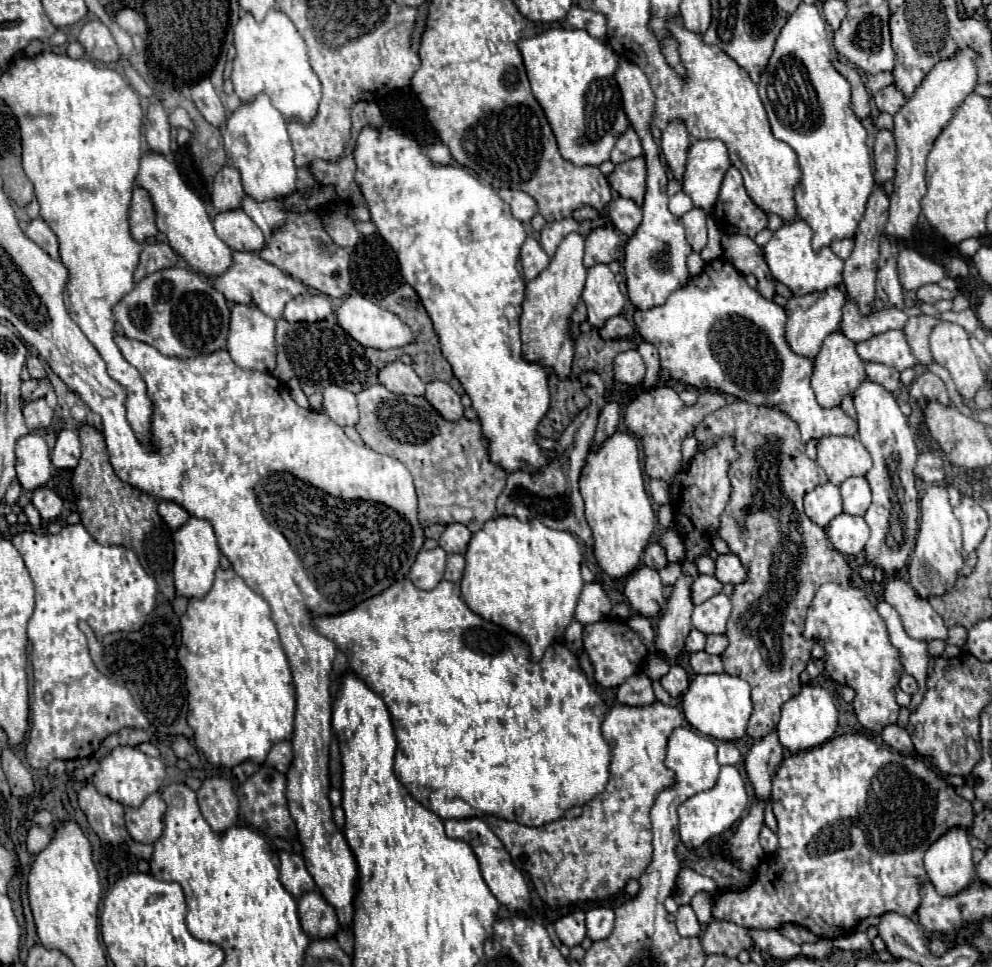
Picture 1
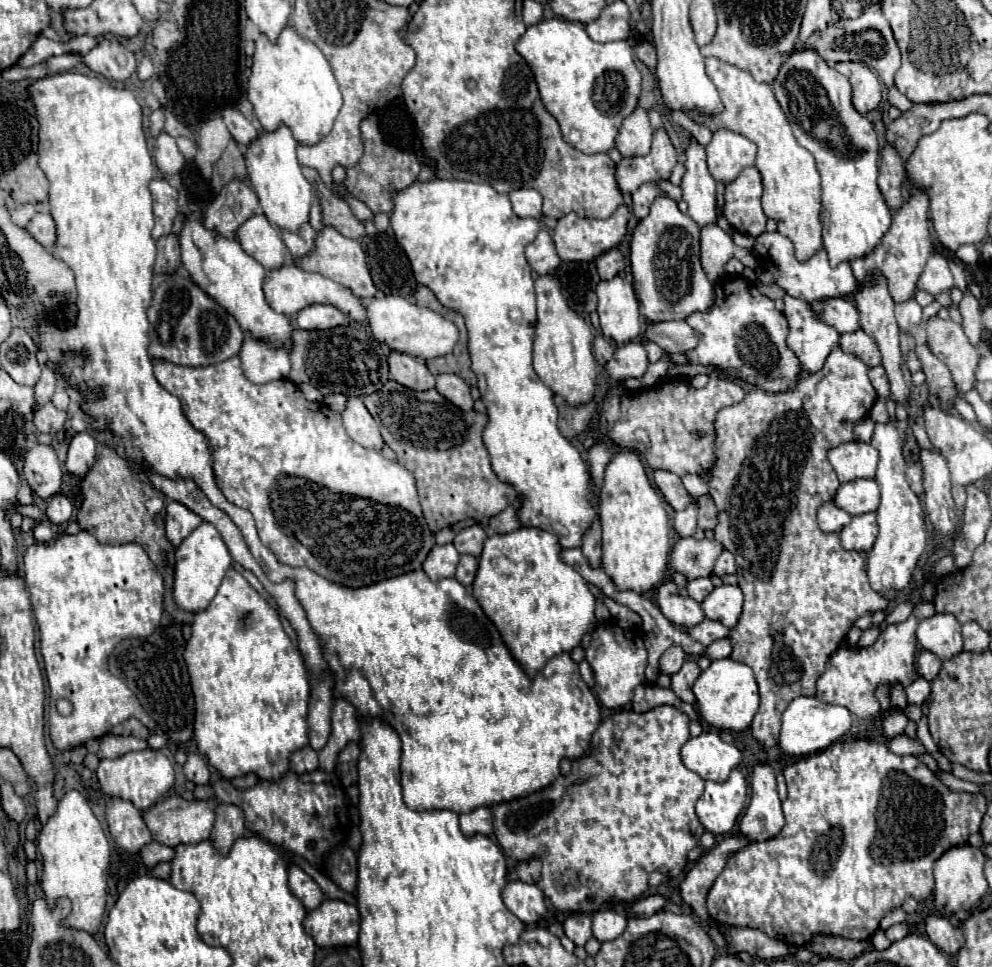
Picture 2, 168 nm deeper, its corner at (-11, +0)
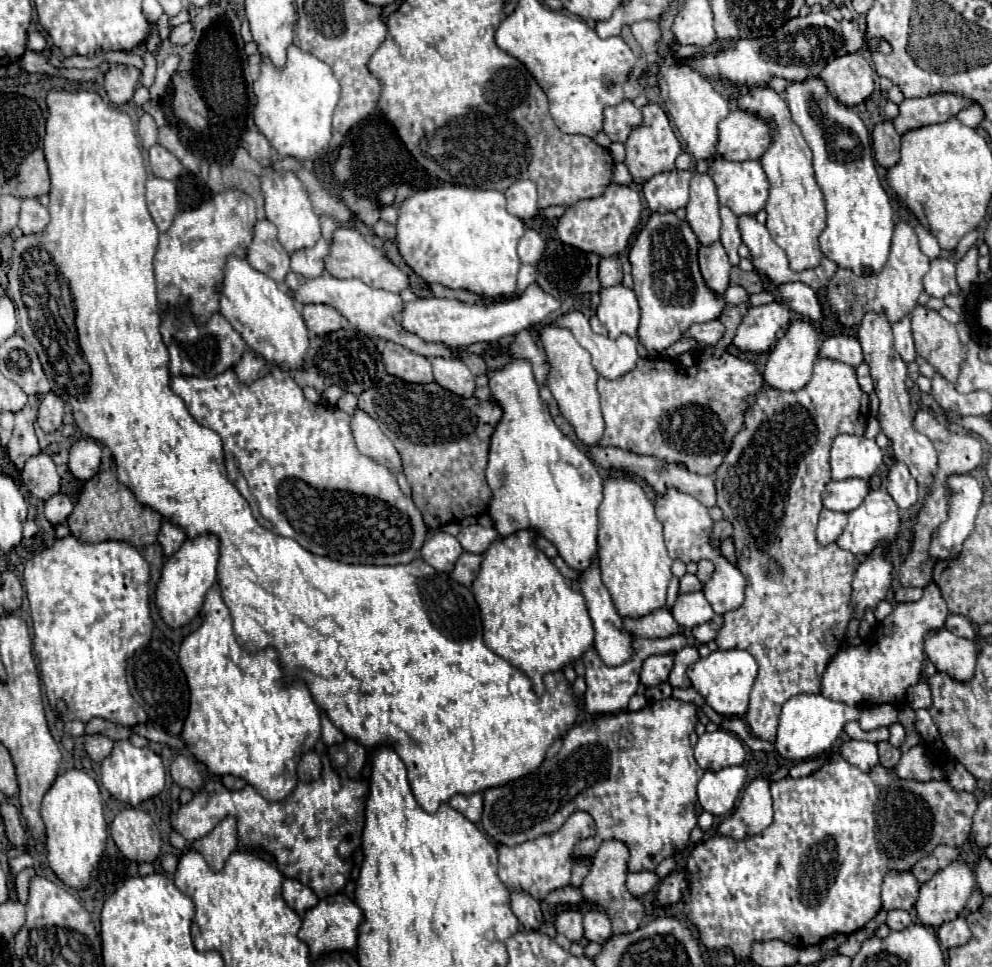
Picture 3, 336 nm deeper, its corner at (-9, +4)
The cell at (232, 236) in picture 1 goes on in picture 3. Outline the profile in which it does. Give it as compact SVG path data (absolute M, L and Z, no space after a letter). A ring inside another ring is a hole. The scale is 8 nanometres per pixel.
M259 220L253 228L253 242L247 248L247 260L255 270L265 272L275 282L283 282L289 272L289 254L277 240L277 228L269 220Z

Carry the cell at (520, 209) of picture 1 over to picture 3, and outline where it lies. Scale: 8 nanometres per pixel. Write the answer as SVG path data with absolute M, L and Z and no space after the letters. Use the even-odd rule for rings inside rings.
M519 180L505 190L507 210L521 220L529 220L537 214L537 186L531 180Z

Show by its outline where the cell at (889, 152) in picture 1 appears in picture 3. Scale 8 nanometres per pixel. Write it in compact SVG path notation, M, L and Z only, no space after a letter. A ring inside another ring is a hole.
M931 94L915 100L919 102L903 100L899 104L899 116L893 120L893 126L897 128L899 134L917 130L927 124L945 122L973 104L973 100L957 94Z

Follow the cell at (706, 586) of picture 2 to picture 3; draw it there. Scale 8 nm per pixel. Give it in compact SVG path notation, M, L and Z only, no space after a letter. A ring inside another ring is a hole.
M685 574L681 578L681 586L679 586L681 592L695 592L695 590L701 590L701 588L703 588L703 584L697 580L695 574Z

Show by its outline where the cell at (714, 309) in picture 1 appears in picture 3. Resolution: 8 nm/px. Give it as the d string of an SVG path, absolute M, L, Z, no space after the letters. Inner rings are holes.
M773 302L769 306L749 306L733 336L733 346L739 352L755 356L771 352L781 332L789 326L789 316L789 308L781 302Z

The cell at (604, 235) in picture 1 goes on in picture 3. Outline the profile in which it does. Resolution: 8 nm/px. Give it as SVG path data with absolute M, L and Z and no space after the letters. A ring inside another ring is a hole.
M609 256L609 258L601 258L599 262L599 280L601 286L615 286L621 284L623 278L623 270L621 270L621 262L617 256Z

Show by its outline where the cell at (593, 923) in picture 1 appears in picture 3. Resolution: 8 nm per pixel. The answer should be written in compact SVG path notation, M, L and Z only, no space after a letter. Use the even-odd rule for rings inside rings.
M589 910L583 918L583 926L585 926L585 938L591 942L597 942L597 944L605 942L613 934L611 920L601 910Z

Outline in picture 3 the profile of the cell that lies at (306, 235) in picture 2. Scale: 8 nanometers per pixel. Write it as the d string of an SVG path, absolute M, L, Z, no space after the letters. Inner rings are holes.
M317 240L313 248L303 248L301 252L291 254L291 270L303 276L321 276L325 272L323 268L323 258L329 252L329 242L327 240Z

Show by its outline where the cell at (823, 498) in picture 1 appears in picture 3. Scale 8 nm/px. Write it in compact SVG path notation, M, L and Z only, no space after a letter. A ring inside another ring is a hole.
M823 510L819 516L819 526L817 526L817 540L819 544L831 544L839 538L847 524L847 514L845 512L833 512L833 510Z

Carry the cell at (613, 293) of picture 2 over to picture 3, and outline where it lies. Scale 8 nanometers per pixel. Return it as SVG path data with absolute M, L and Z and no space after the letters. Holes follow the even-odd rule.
M623 284L601 288L601 304L597 308L599 322L607 328L609 338L615 340L621 334L631 338L637 336L639 326L639 304L635 292Z

